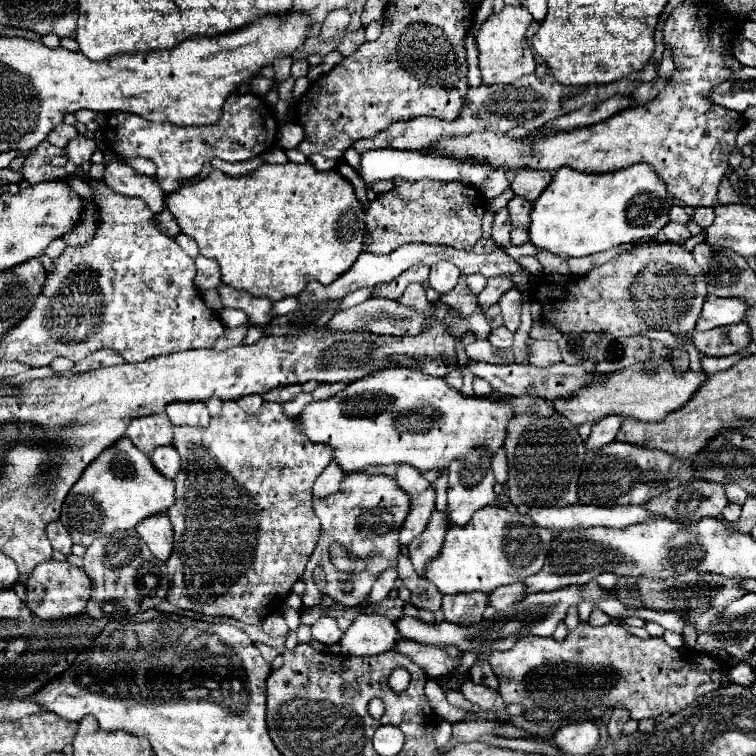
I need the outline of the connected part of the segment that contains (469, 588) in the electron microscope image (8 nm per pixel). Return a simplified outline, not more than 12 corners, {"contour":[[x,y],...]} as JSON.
{"contour":[[481,508],[451,526],[425,578],[493,592],[541,570],[553,532]]}

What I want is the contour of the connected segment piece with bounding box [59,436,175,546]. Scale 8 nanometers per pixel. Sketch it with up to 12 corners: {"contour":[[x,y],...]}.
{"contour":[[127,436],[69,490],[61,524],[89,546],[175,502]]}

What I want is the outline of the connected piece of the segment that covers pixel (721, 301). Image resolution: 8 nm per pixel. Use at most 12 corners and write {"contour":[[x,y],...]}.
{"contour":[[707,296],[695,330],[741,322],[749,306]]}

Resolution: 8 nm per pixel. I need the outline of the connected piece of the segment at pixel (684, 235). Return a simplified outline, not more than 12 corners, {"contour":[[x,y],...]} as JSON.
{"contour":[[669,222],[663,228],[667,240],[685,244],[691,238],[687,224]]}

